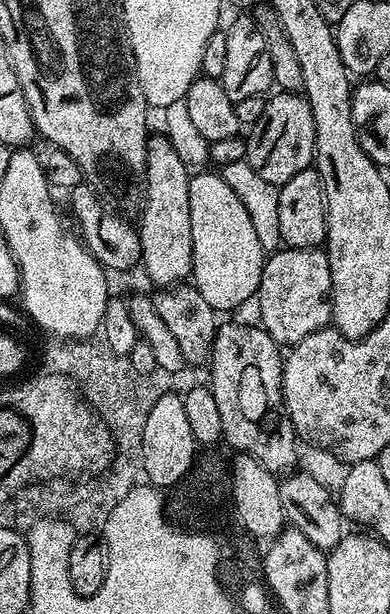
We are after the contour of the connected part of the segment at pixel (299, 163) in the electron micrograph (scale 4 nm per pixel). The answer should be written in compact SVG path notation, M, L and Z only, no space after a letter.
M281 90L278 95L268 99L266 109L262 109L262 117L246 135L248 154L246 161L266 181L275 187L282 186L294 173L302 173L313 166L316 158L316 142L314 141L314 113L310 113L310 105L303 94Z

